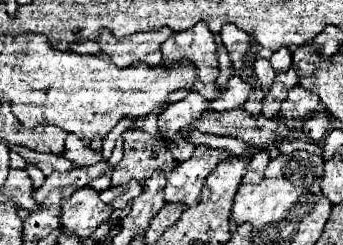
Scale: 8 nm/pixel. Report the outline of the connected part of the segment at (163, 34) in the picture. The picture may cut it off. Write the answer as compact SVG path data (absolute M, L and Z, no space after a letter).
M160 27L158 31L148 31L148 33L134 33L120 39L116 39L110 31L102 31L98 43L102 51L106 51L118 67L128 67L134 61L158 65L162 61L160 45L172 35L174 35L172 29L168 27Z

